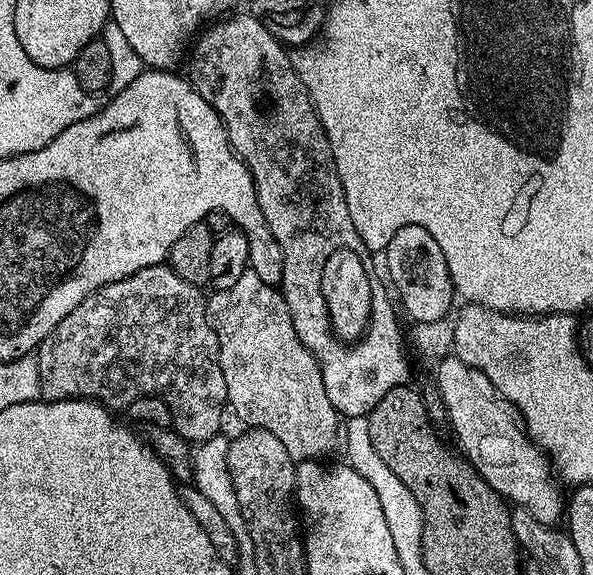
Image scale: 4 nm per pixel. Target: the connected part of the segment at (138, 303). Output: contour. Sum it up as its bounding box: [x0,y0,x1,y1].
[36,263,227,442]

